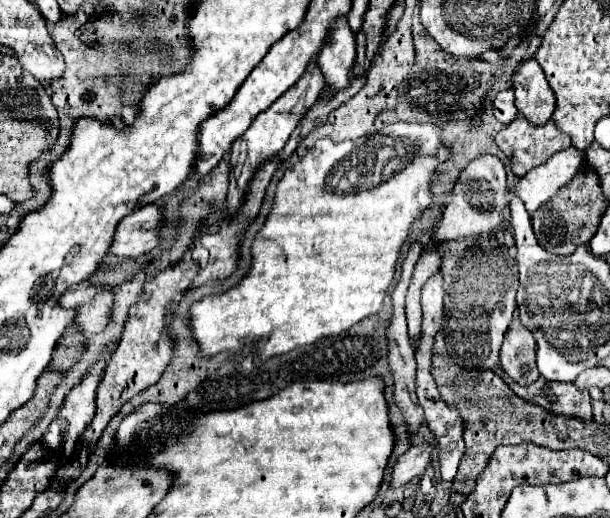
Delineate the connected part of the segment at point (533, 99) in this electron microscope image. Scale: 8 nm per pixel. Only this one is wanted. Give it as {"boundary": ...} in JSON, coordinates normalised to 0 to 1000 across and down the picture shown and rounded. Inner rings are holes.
{"boundary":[[[877,112],[851,120],[841,143],[844,205],[874,239],[893,239],[910,208],[910,185]]]}

